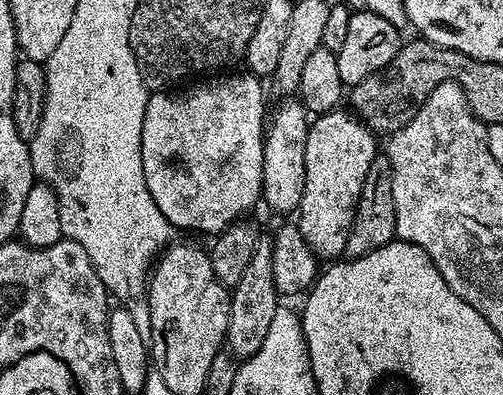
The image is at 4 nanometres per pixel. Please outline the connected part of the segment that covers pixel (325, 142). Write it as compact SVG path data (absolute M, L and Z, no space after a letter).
M343 108L320 114L308 125L305 192L301 195L297 211L297 225L301 236L305 236L305 242L320 260L339 260L346 255L361 188L369 173L369 164L373 164L377 157L375 141L377 138L373 131L359 121L354 113Z

